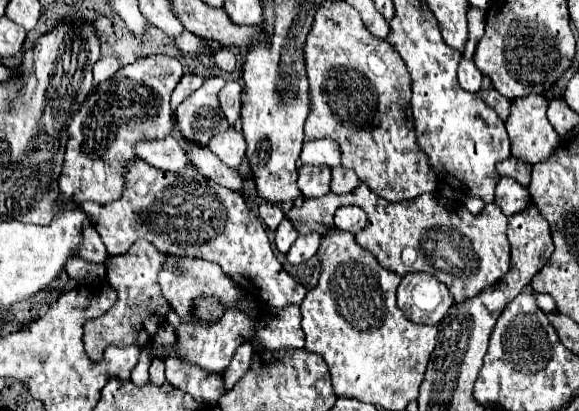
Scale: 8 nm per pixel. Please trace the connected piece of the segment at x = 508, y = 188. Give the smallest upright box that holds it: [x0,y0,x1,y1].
[494,177,530,215]

